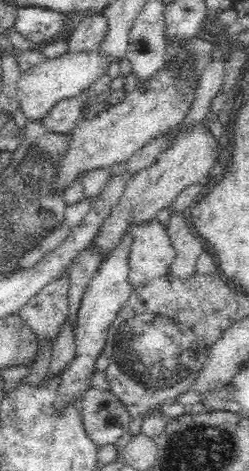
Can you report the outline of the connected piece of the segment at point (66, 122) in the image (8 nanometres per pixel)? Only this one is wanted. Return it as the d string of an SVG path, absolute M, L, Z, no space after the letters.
M80 97L66 98L51 107L41 122L48 131L67 133L82 119L82 113Z

